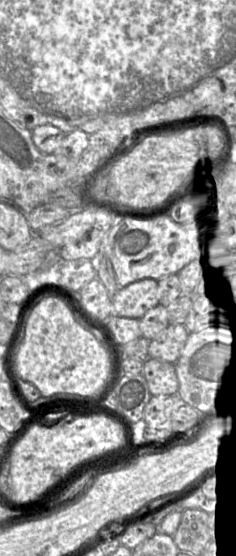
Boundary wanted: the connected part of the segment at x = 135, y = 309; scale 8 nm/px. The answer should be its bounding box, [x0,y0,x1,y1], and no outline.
[112,279,159,320]

